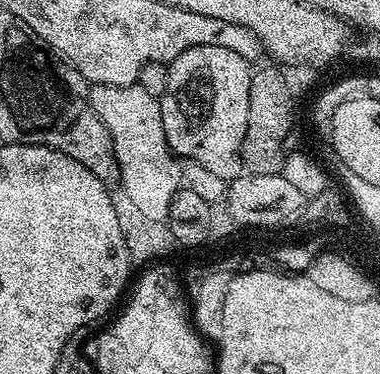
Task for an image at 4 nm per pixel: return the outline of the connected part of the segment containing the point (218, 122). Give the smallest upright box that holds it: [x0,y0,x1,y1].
[159,46,252,180]

